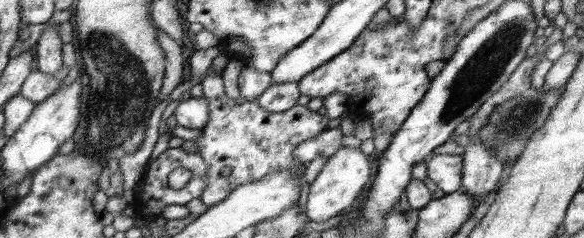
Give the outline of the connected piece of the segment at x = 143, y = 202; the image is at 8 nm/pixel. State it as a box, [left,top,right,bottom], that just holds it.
[128,146,210,219]

